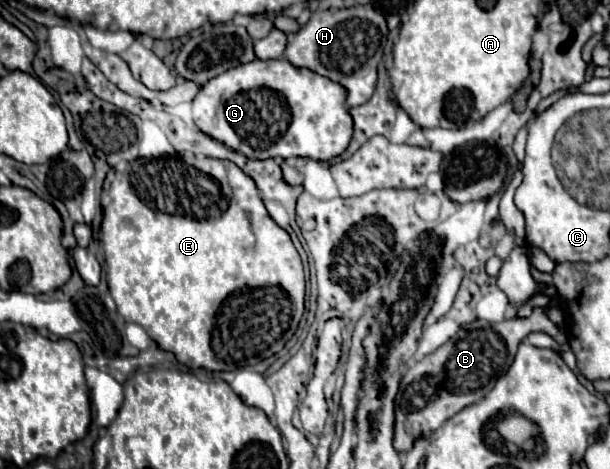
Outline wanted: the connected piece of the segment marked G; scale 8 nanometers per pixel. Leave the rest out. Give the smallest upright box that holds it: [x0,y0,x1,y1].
[193,58,353,162]

